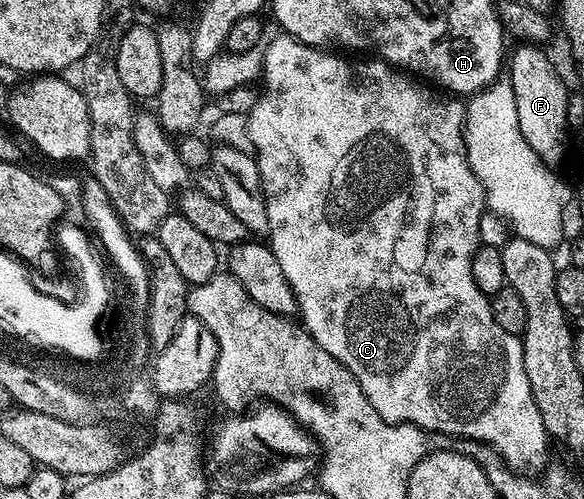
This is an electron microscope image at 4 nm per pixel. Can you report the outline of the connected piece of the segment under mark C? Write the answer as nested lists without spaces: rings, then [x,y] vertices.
[[[279,33],[268,47],[267,45],[268,43],[262,52],[263,87],[261,86],[259,100],[246,115],[246,119],[269,213],[269,246],[297,297],[298,318],[302,326],[313,337],[313,341],[321,345],[321,349],[325,349],[325,353],[341,361],[341,365],[345,365],[345,369],[353,373],[369,405],[373,405],[373,409],[377,409],[377,413],[385,421],[411,423],[423,431],[439,431],[443,435],[485,443],[499,454],[512,471],[542,472],[549,463],[549,436],[542,424],[541,413],[534,404],[529,380],[525,375],[520,336],[505,333],[505,329],[501,329],[501,325],[493,321],[490,298],[483,295],[473,282],[471,258],[481,246],[478,226],[485,212],[485,200],[483,186],[471,172],[467,150],[463,144],[464,104],[458,98],[444,97],[420,85],[414,78],[408,77],[389,63],[371,61],[375,63],[355,63],[351,67],[347,60],[350,58],[321,47],[310,47],[286,33]]]

